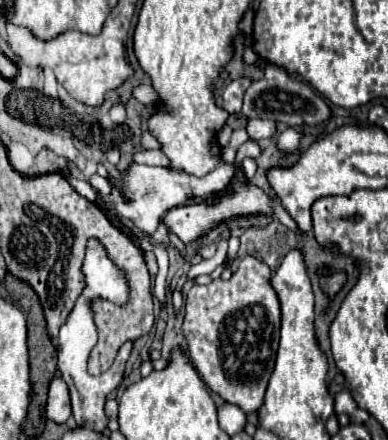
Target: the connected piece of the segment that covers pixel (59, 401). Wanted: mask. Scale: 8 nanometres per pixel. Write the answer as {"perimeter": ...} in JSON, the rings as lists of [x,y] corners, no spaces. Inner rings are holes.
{"perimeter":[[[60,377],[52,379],[52,383],[50,383],[46,415],[54,423],[66,423],[70,417],[70,395],[68,395],[66,383]]]}

